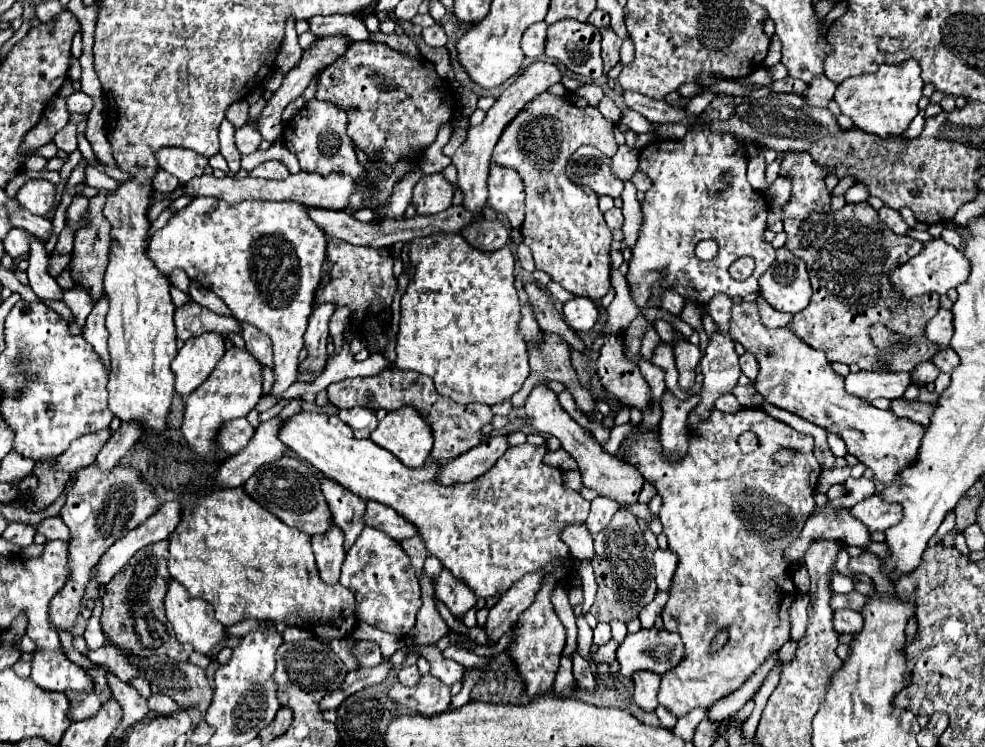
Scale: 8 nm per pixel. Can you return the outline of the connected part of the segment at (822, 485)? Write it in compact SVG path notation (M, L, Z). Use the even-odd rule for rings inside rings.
M836 467L829 470L823 470L818 478L817 491L826 494L828 489L834 484L843 484L850 477L852 467Z

